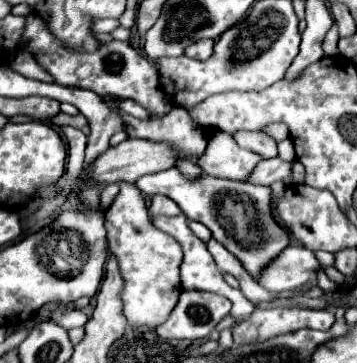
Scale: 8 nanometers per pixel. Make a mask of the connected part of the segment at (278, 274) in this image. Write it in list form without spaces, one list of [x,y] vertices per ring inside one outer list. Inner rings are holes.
[[[294,243],[260,271],[258,283],[270,293],[294,291],[306,281],[310,281],[316,269],[320,269],[320,263],[316,261],[314,253]]]

